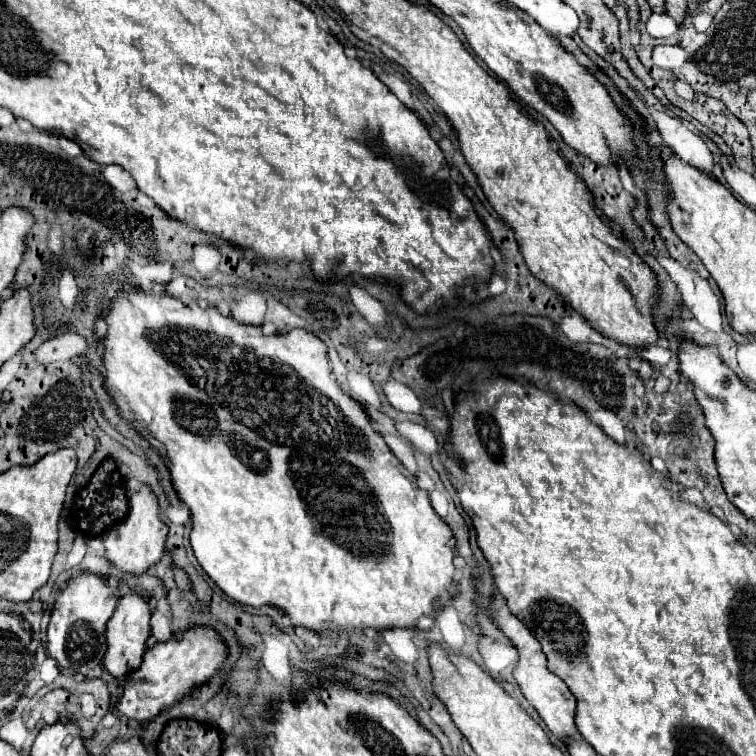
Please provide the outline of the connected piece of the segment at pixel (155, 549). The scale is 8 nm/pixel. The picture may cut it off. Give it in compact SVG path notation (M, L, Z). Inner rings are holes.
M142 486L136 494L128 496L126 518L116 528L112 528L110 538L104 542L106 560L110 562L110 566L118 568L124 574L140 576L162 558L166 534L168 534L168 526L158 518L158 500L148 486Z

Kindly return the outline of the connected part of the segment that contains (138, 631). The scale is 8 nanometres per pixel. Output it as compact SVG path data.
M128 592L116 606L116 612L112 614L112 618L108 620L108 628L106 628L106 654L104 654L104 668L106 672L110 672L114 676L114 680L118 684L122 684L130 672L134 672L140 666L140 660L146 652L146 640L150 638L150 606L148 606L148 598L138 594L138 592Z

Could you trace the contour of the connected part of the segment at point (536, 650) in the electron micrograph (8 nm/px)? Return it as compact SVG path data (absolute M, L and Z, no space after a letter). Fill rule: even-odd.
M504 604L502 608L488 608L488 614L490 618L494 620L494 624L512 640L512 644L516 646L518 650L518 664L514 668L514 678L524 694L524 698L536 708L536 712L540 714L540 718L544 720L544 724L548 726L548 730L564 740L564 738L574 738L578 734L576 730L576 724L574 724L574 710L576 710L576 700L572 696L572 692L568 692L568 686L548 670L546 666L546 656L538 644L538 640L532 636L532 632L516 618L510 614L508 606Z

